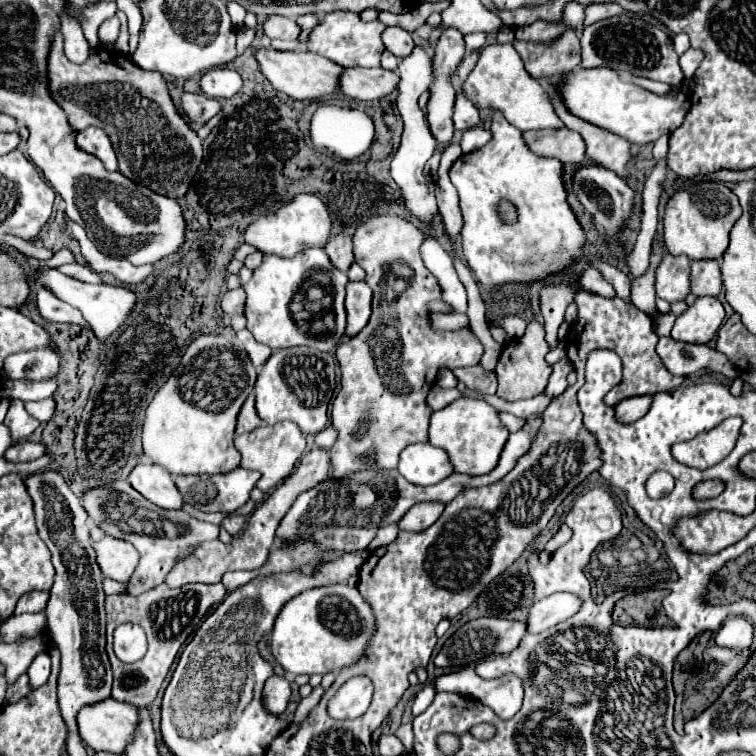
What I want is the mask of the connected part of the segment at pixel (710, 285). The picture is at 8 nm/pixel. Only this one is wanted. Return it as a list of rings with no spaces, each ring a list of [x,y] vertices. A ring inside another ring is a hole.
[[[718,260],[692,262],[690,292],[696,296],[718,296],[720,290],[722,290],[720,262]]]

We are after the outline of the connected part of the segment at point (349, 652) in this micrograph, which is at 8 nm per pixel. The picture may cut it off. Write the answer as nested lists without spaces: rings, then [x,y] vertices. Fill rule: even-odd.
[[[332,584],[306,590],[282,608],[270,636],[270,650],[288,676],[328,674],[362,660],[370,636],[374,636],[374,612],[370,604],[366,604],[358,588]]]

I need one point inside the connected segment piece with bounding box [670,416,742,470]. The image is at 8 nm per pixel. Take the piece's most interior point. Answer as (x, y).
(701, 452)

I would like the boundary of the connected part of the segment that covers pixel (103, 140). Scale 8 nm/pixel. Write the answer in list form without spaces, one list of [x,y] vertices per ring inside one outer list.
[[[90,126],[90,128],[82,130],[82,132],[78,132],[76,144],[78,144],[82,150],[86,150],[88,154],[98,156],[98,158],[104,162],[104,166],[110,168],[110,172],[112,172],[112,170],[118,170],[118,162],[116,162],[114,148],[112,148],[112,144],[110,144],[108,134],[106,134],[102,128]]]

